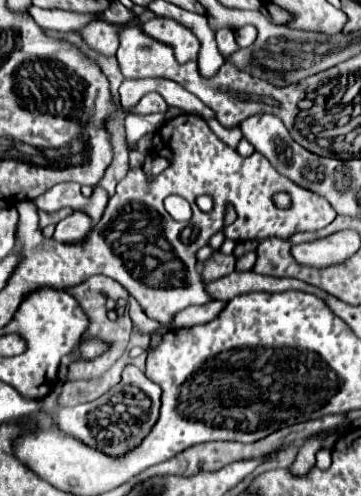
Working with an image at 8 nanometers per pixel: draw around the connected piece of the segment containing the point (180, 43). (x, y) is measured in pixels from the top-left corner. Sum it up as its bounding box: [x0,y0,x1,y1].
[142,17,200,63]

